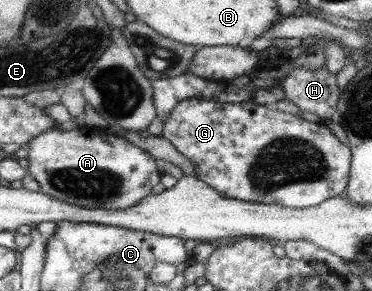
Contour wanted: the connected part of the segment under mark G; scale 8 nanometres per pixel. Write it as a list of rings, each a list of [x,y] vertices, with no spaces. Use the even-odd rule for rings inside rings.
[[[190,98],[179,102],[163,123],[161,136],[168,138],[183,156],[194,162],[194,175],[231,198],[305,209],[345,194],[349,184],[353,151],[340,142],[323,121],[311,122],[299,115],[272,110],[252,100],[222,103]]]

